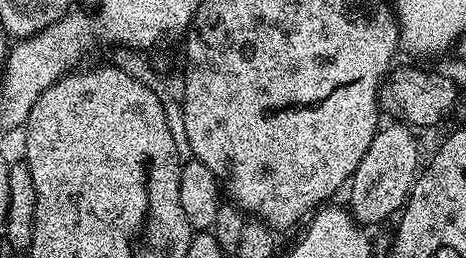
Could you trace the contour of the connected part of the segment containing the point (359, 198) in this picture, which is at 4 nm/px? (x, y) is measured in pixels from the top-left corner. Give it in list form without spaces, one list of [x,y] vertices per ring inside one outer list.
[[[390,123],[390,126],[379,128],[378,134],[372,139],[372,143],[368,147],[368,151],[364,151],[364,159],[360,159],[360,167],[356,167],[354,176],[348,182],[348,190],[350,189],[350,202],[348,208],[355,221],[363,227],[371,227],[370,225],[382,225],[390,216],[393,218],[395,214],[401,210],[402,206],[406,204],[406,198],[410,196],[410,189],[414,185],[414,180],[418,178],[420,172],[420,161],[418,165],[418,141],[414,138],[415,130],[405,123]]]

